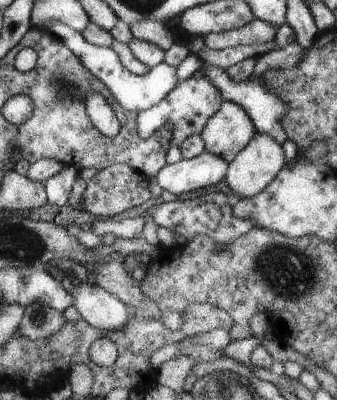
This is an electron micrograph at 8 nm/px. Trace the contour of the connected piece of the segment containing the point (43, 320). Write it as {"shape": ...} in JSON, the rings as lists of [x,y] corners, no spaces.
{"shape":[[[36,303],[28,305],[23,309],[17,334],[26,340],[45,339],[59,331],[61,325],[66,322],[61,314]]]}

